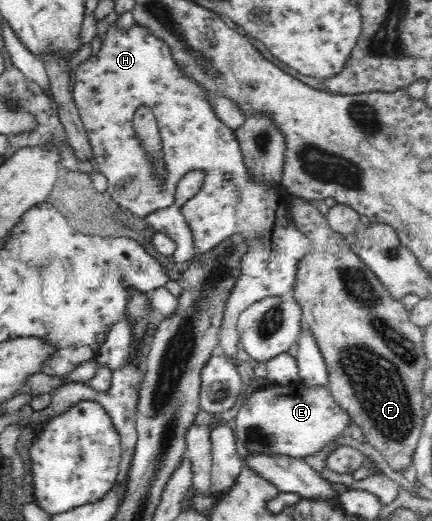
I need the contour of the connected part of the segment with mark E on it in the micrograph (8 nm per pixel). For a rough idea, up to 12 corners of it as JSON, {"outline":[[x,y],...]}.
{"outline":[[326,387],[254,391],[235,416],[250,453],[309,457],[351,424]]}

